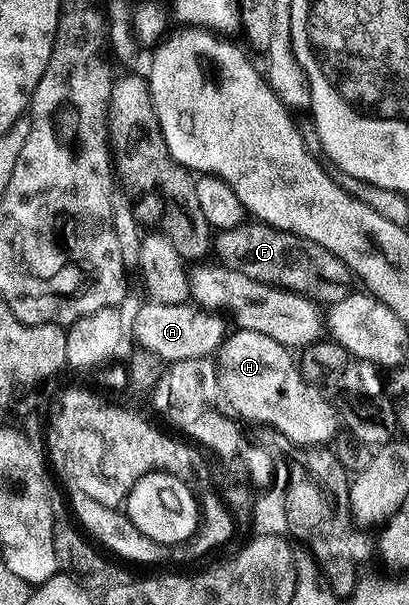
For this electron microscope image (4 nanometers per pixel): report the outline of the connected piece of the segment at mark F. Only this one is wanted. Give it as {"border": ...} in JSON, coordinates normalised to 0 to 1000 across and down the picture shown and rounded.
{"border":[[[597,365],[575,377],[545,377],[533,380],[516,395],[516,415],[528,433],[555,445],[575,445],[594,451],[594,458],[614,458],[623,464],[643,464],[665,474],[687,474],[697,481],[719,481],[741,491],[763,494],[778,504],[802,504],[819,498],[839,498],[846,488],[856,486],[853,461],[858,450],[819,418],[790,412],[770,398],[751,398],[709,382],[685,382],[658,375],[636,365]]]}

